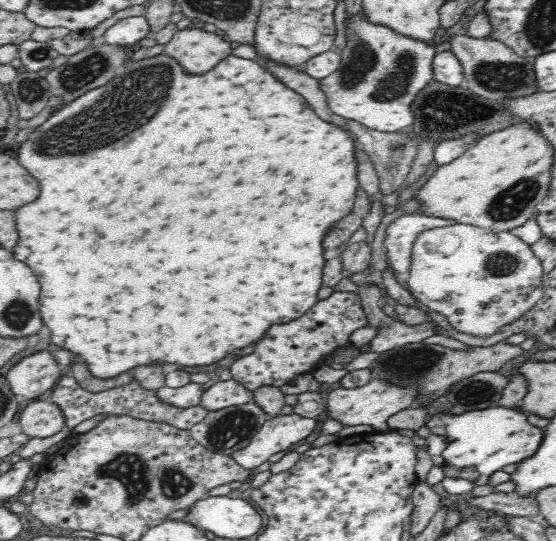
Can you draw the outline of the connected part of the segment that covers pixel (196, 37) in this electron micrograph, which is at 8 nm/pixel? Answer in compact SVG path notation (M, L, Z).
M192 25L179 30L167 42L163 54L177 60L189 74L205 74L227 58L233 46L221 34L211 34L202 30L201 25Z

